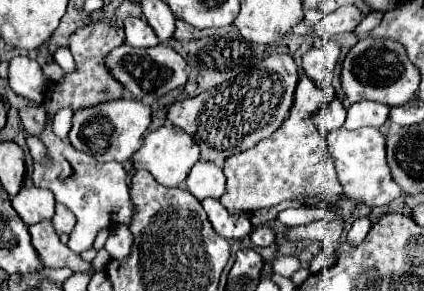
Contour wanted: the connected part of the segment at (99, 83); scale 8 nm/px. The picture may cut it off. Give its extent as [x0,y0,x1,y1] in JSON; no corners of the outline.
[42,22,126,118]

